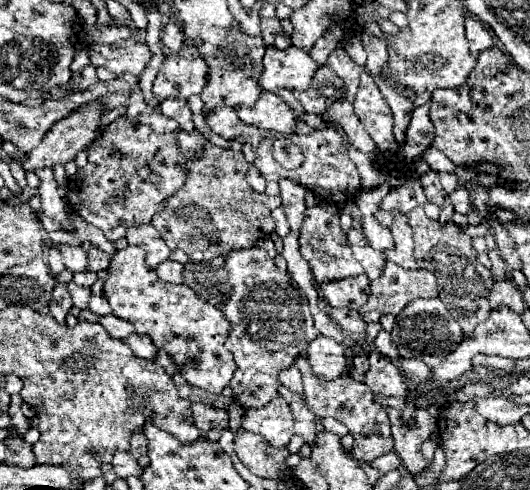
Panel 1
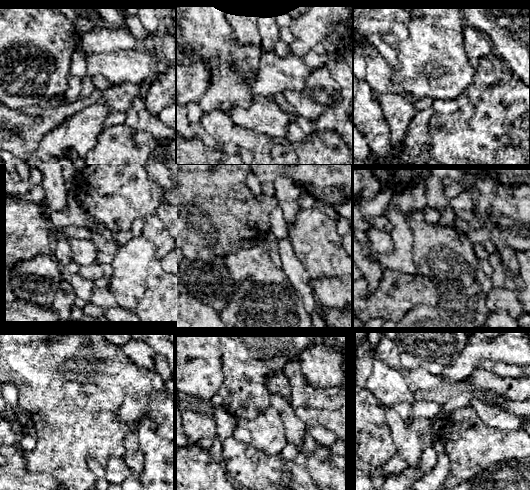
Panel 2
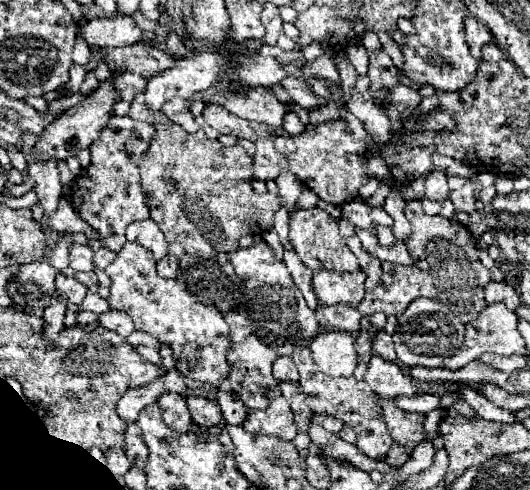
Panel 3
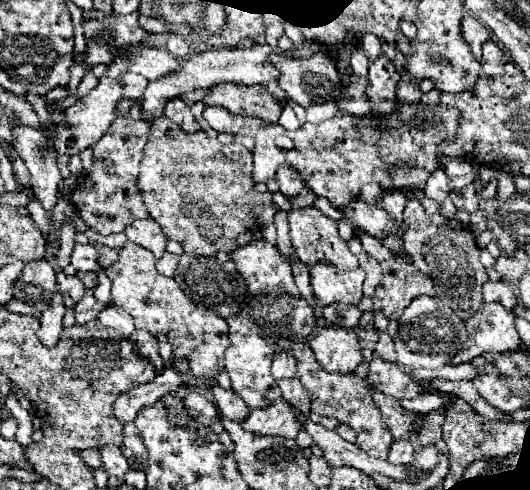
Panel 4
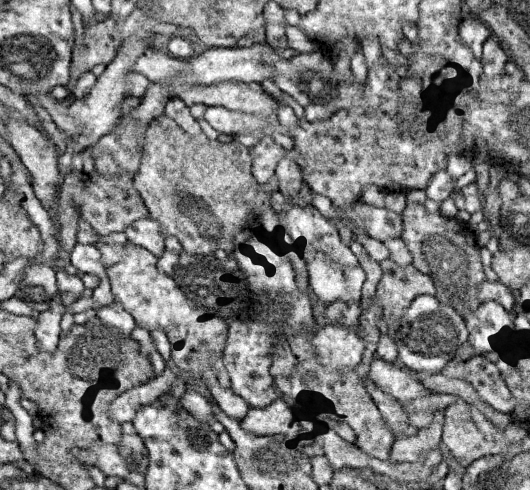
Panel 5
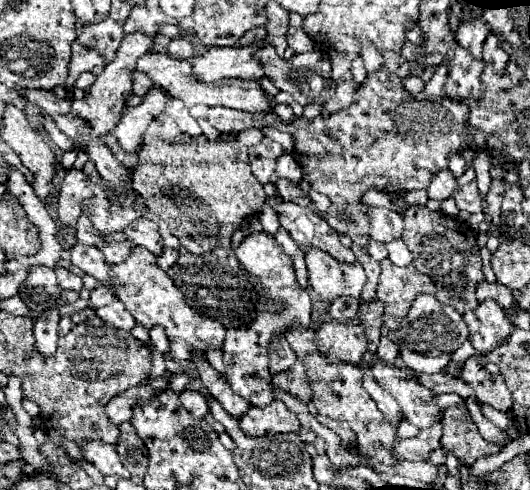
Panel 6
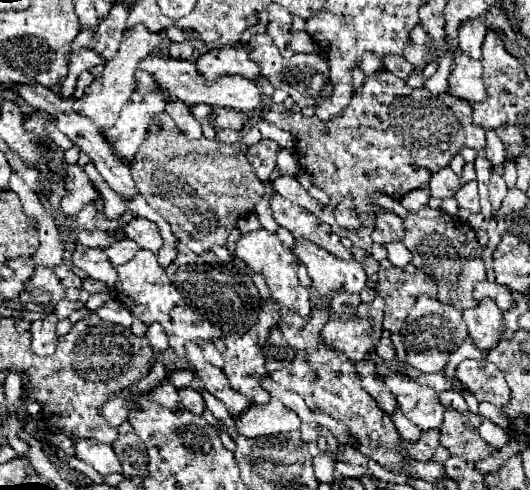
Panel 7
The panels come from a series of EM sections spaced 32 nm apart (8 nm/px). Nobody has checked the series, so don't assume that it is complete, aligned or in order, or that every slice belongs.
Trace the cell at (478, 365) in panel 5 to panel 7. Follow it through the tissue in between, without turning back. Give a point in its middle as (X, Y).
(486, 381)

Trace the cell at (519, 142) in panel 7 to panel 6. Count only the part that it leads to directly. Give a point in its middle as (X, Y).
(529, 128)

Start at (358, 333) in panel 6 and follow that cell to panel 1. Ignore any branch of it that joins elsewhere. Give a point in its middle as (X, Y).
(326, 358)

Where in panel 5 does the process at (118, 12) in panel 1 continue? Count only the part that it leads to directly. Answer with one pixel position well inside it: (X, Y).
(102, 4)

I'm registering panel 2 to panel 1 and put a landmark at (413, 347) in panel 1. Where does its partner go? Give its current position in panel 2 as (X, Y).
(416, 353)

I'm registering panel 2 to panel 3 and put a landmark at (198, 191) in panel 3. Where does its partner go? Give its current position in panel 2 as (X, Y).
(195, 192)

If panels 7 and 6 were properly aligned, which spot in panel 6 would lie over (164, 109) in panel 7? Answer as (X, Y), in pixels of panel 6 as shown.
(164, 109)

